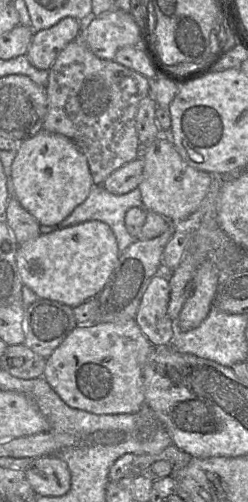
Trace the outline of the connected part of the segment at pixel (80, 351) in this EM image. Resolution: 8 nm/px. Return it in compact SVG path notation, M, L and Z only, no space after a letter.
M135 319L78 325L46 358L43 376L70 407L94 414L133 414L146 405L142 367L153 346Z

